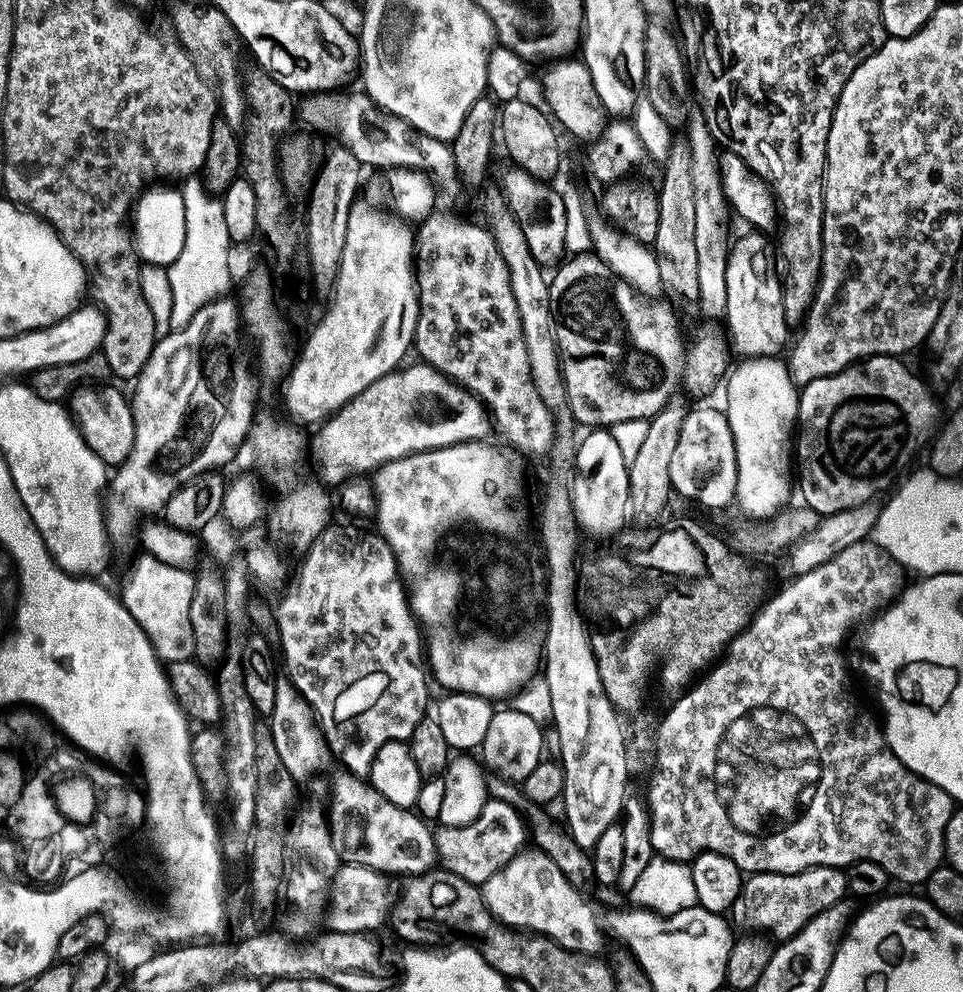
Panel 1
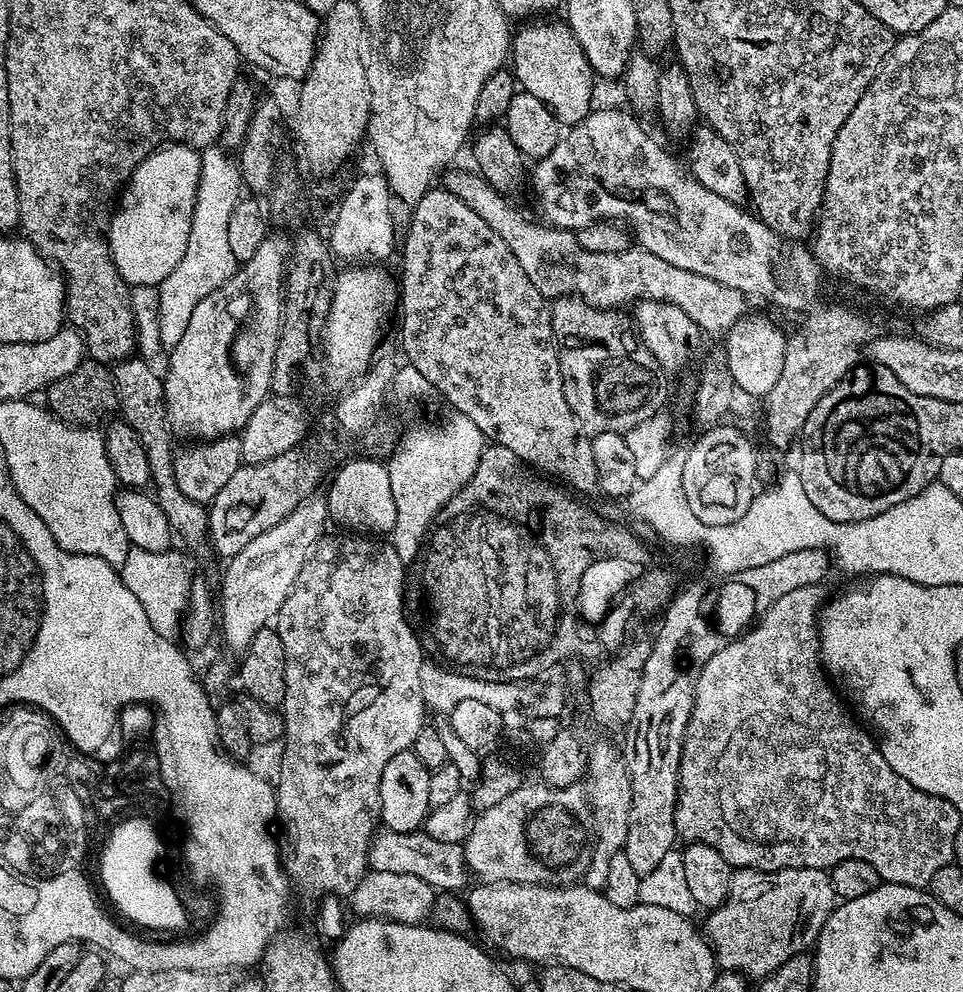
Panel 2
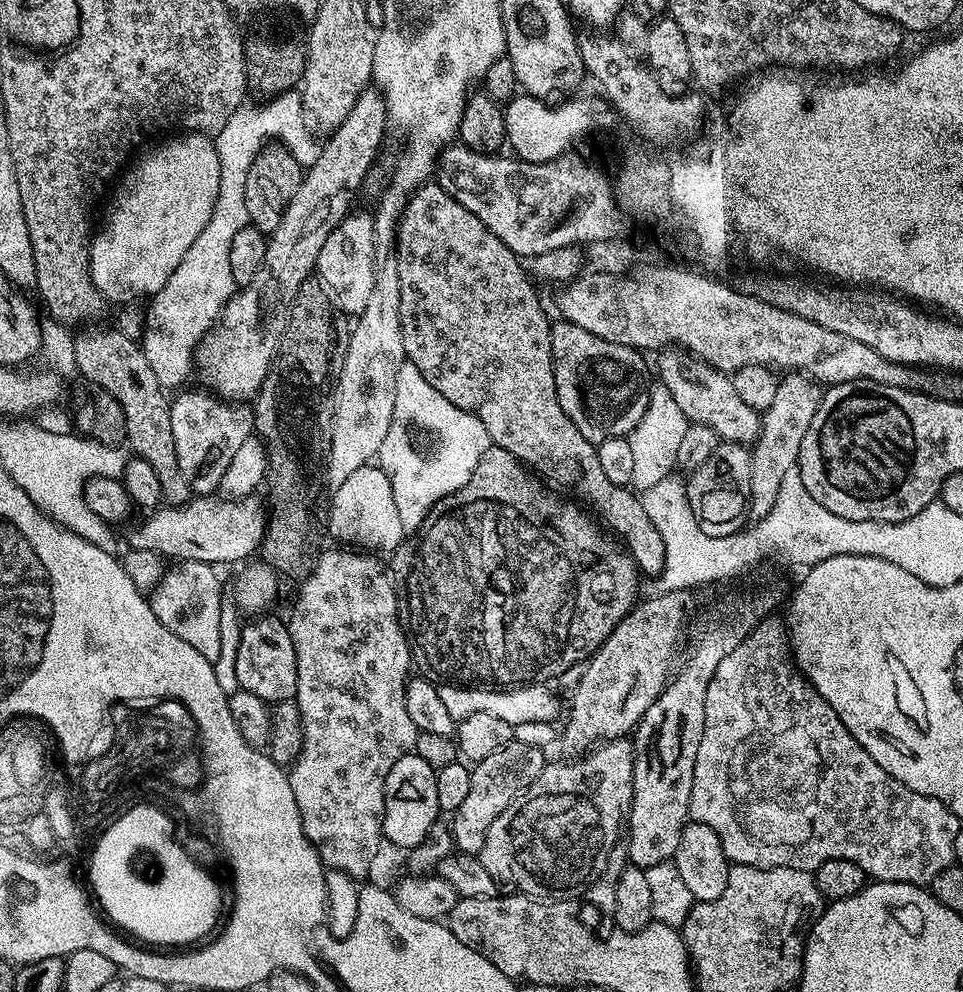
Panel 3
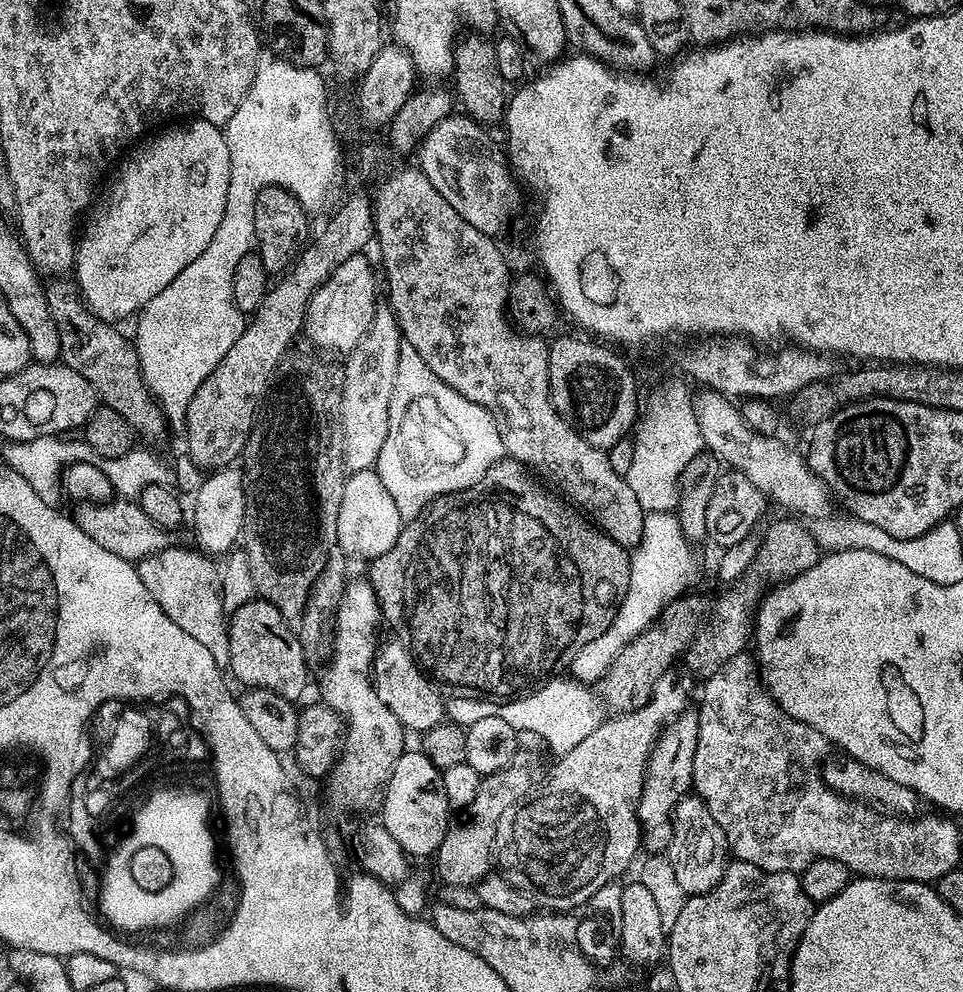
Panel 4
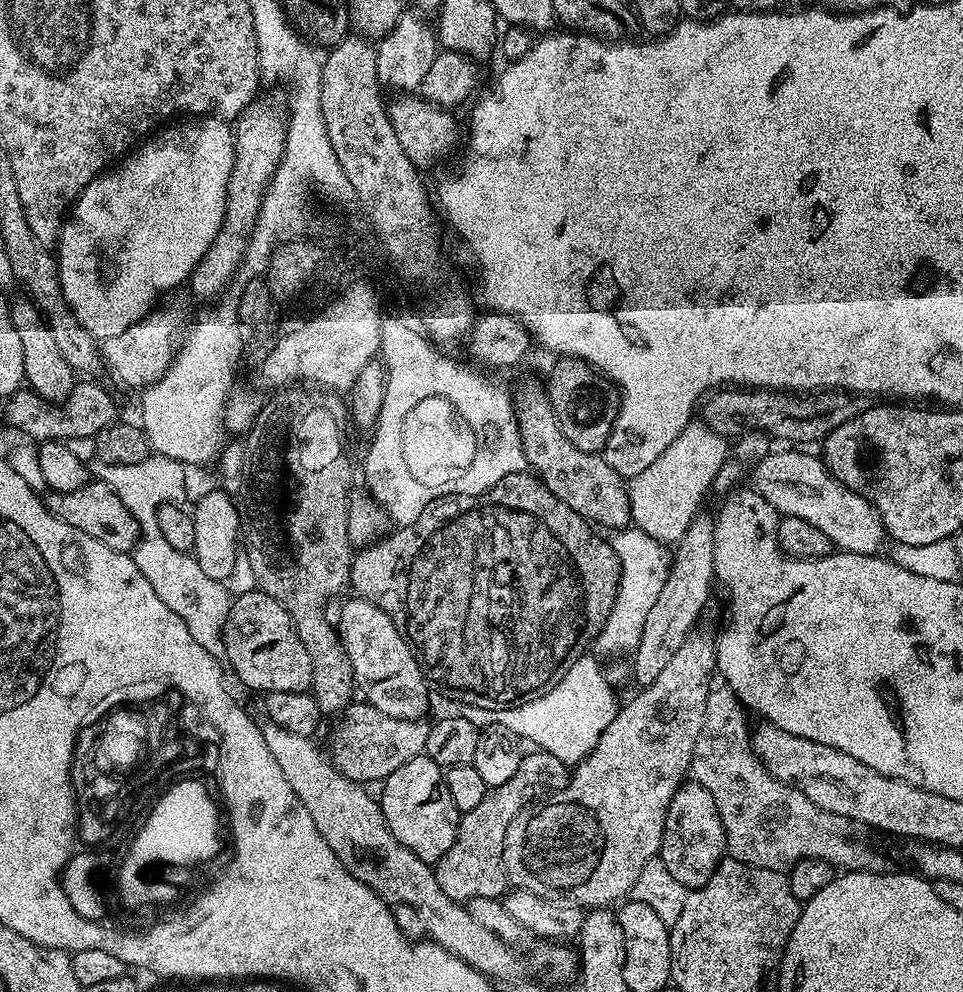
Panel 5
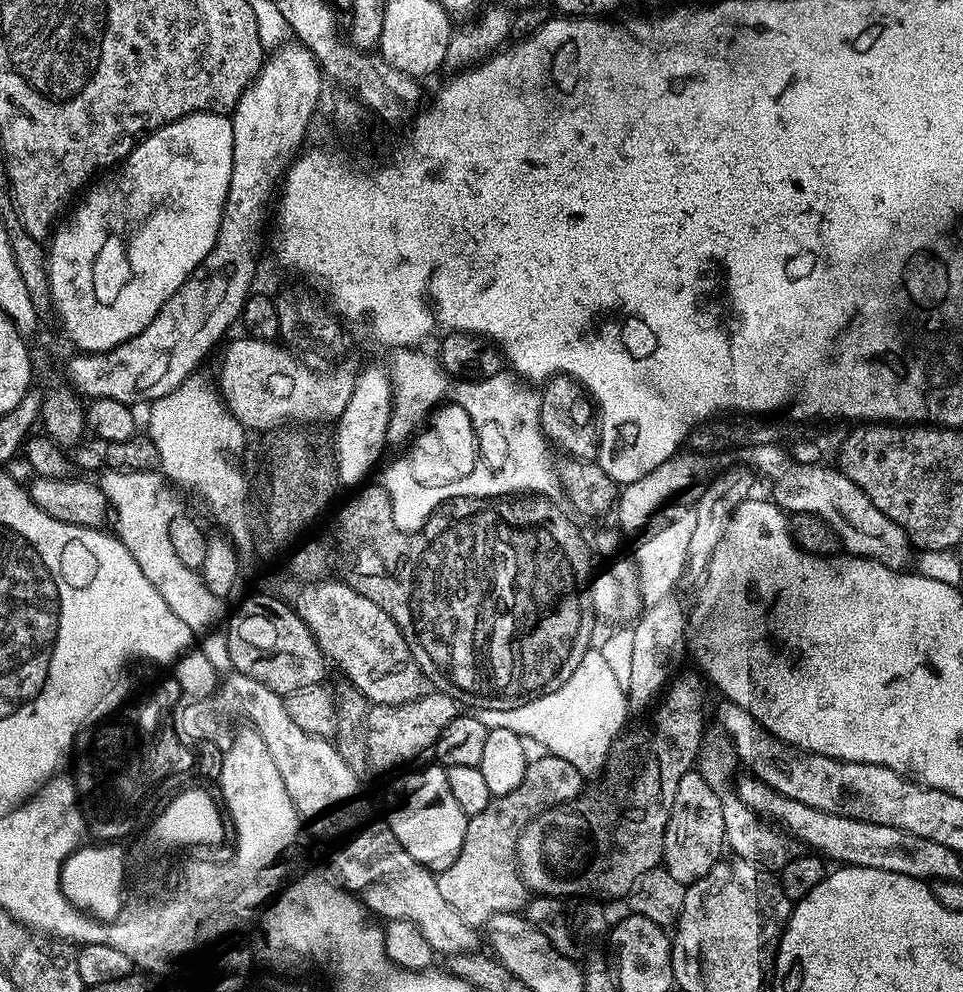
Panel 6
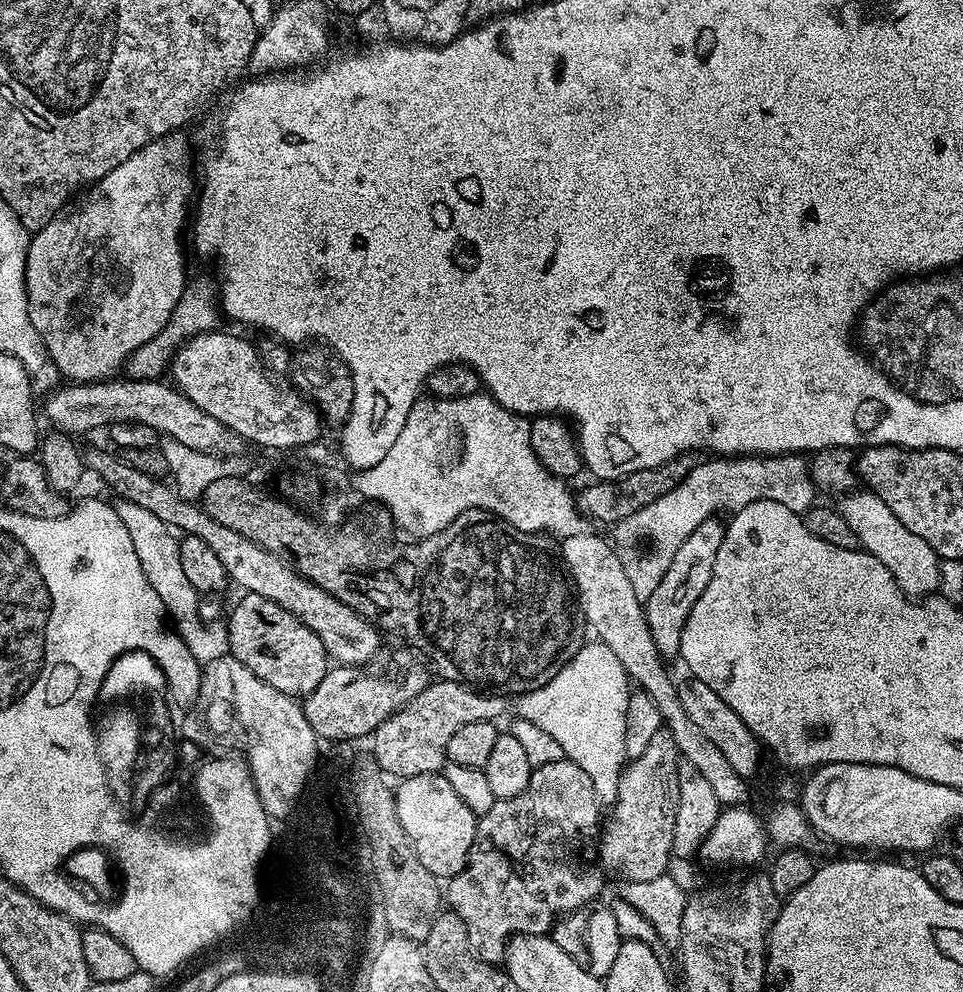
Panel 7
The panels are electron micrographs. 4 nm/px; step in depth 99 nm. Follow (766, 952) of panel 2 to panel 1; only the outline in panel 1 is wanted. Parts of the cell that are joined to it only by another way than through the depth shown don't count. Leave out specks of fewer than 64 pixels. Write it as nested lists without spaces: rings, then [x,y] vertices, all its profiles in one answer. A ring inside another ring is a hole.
[[[807,868],[794,874],[757,872],[749,875],[740,889],[740,897],[731,906],[731,923],[770,931],[776,942],[789,940],[819,912],[841,903],[849,895],[848,878],[849,873],[842,868]]]

